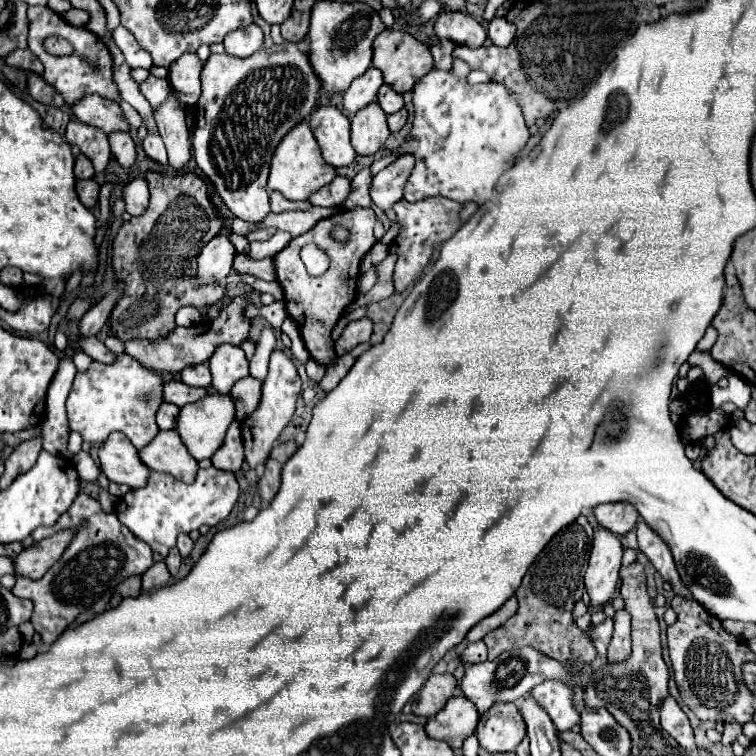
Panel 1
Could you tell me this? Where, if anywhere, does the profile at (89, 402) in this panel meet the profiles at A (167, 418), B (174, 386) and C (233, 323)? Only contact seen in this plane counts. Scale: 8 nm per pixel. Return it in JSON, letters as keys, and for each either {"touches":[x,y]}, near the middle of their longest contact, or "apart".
{"A":{"touches":[155,417]},"B":{"touches":[161,392]},"C":{"touches":[140,364]}}

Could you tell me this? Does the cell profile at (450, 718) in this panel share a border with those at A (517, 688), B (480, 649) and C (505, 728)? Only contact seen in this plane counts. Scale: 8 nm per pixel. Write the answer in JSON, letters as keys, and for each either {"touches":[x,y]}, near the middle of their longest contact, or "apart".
{"A":{"touches":[471,702]},"B":"apart","C":{"touches":[477,724]}}

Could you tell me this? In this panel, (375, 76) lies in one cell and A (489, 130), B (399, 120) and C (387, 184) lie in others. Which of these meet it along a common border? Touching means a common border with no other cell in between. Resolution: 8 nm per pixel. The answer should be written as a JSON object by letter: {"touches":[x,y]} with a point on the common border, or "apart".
{"A":"apart","B":"apart","C":"apart"}

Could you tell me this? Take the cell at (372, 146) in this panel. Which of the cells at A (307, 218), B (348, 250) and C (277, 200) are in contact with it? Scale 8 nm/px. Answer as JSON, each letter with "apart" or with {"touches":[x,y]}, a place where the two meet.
{"A":"apart","B":"apart","C":"apart"}

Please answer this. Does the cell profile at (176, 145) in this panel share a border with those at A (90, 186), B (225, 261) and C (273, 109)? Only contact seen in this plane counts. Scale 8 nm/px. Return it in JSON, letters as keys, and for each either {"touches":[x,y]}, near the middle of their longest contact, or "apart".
{"A":"apart","B":"apart","C":{"touches":[191,144]}}

